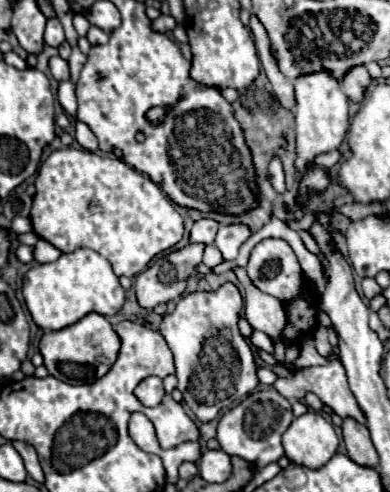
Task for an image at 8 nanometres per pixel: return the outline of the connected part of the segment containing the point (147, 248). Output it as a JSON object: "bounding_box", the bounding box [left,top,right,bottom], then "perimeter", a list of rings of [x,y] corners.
{"bounding_box":[30,148,184,278],"perimeter":[[[76,148],[54,150],[40,166],[34,186],[36,194],[30,210],[34,232],[60,252],[74,252],[76,248],[96,250],[112,264],[116,276],[132,278],[140,274],[156,254],[172,248],[184,234],[182,216],[174,210],[172,200],[146,174],[118,158],[100,158],[94,152]]]}

